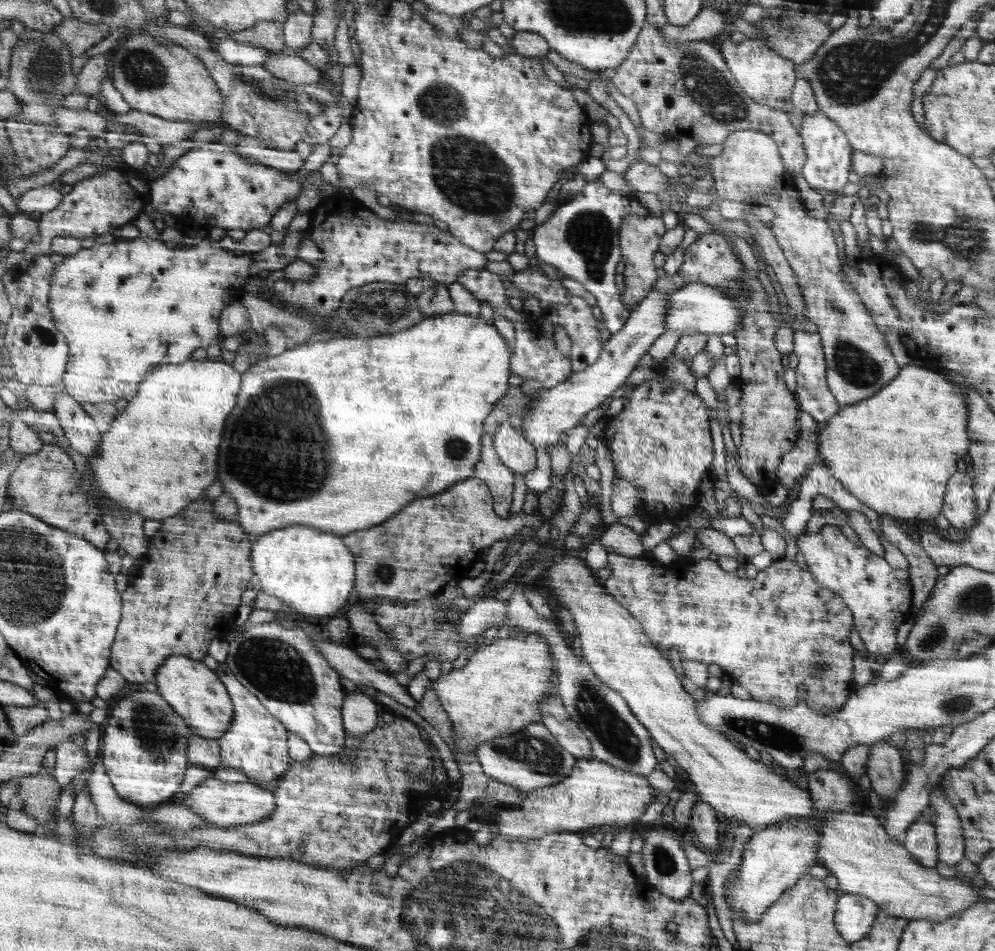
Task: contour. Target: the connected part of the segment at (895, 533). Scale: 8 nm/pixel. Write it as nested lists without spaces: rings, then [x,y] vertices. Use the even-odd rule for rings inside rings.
[[[880,515],[880,522],[886,540],[896,546],[908,560],[912,588],[914,588],[912,612],[913,614],[919,612],[938,580],[937,566],[920,543],[914,542],[909,535],[900,531],[895,525],[894,517]]]

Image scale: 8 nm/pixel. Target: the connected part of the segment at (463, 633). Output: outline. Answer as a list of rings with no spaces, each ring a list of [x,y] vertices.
[[[485,594],[469,603],[459,624],[460,641],[475,635],[480,636],[492,626],[498,629],[502,627],[506,618],[507,602],[508,600],[500,603],[494,594]]]

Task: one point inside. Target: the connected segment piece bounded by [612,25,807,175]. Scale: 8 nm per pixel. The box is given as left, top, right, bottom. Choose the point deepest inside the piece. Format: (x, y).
(687, 89)

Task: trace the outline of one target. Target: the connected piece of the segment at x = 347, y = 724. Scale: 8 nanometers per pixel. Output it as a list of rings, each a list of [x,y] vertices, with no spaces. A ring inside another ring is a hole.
[[[354,691],[348,693],[346,700],[342,703],[342,725],[347,735],[357,736],[370,732],[374,727],[381,724],[380,716],[378,716],[378,710],[376,709],[378,702],[372,695]]]

